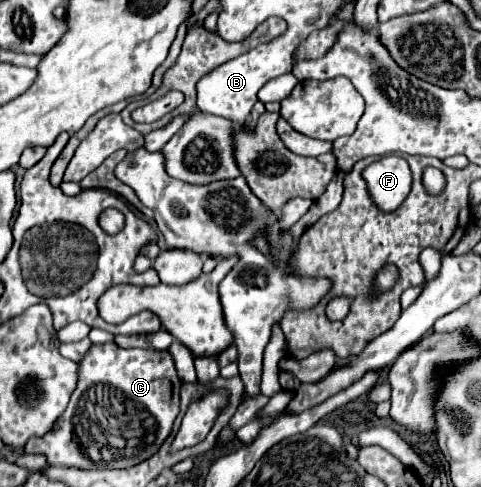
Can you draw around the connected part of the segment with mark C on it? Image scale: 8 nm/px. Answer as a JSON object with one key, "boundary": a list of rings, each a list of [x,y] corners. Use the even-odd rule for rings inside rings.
{"boundary":[[[115,342],[93,344],[91,350],[85,354],[85,358],[79,362],[79,382],[75,392],[71,394],[71,402],[67,410],[55,422],[49,434],[39,438],[29,438],[25,444],[25,452],[45,454],[47,462],[53,466],[75,466],[83,470],[131,468],[151,458],[171,434],[173,420],[179,412],[179,388],[181,388],[181,380],[177,376],[177,370],[169,352],[125,350],[125,348],[119,348]]]}

